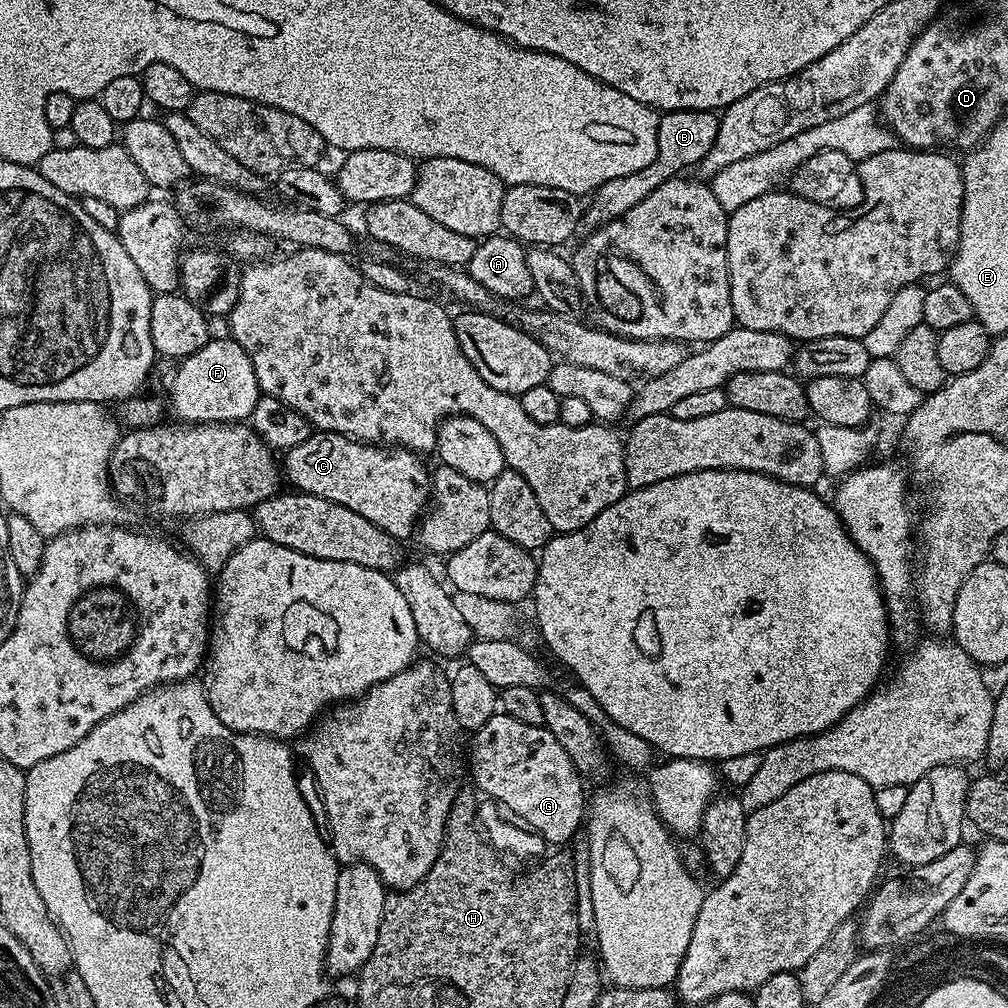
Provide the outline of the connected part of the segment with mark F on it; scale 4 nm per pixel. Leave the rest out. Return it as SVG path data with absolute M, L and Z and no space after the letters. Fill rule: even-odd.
M231 338L209 339L202 350L183 357L180 369L170 380L170 408L176 411L175 419L186 424L234 424L249 419L262 395L254 366Z

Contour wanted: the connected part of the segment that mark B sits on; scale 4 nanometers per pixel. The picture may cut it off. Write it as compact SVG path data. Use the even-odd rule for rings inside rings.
M678 110L677 112L665 112L660 116L660 125L656 135L656 161L650 167L644 167L634 174L622 175L620 178L612 178L609 182L596 188L587 203L584 220L597 228L611 220L616 220L626 211L633 209L638 202L646 198L662 182L673 179L683 168L699 165L702 158L714 146L714 138L718 138L718 126L720 117L715 111L703 112L702 110Z

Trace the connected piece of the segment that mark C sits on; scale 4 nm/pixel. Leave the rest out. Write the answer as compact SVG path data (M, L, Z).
M316 430L302 446L283 453L282 472L295 491L338 502L338 506L362 514L362 518L404 542L411 532L413 535L430 499L430 472L420 460L407 448L366 444L337 432Z

